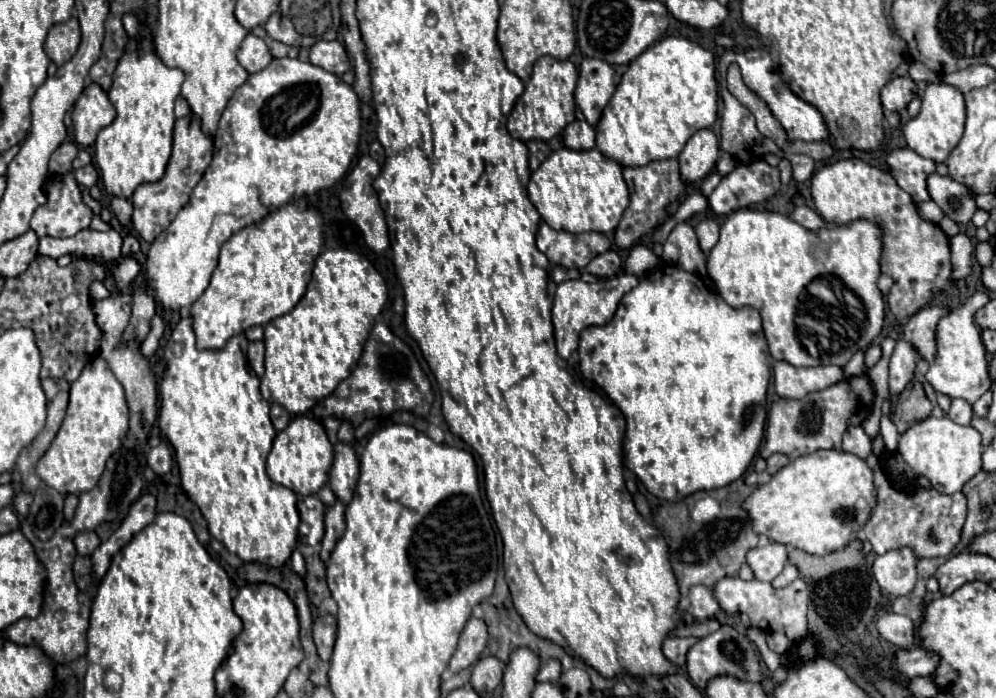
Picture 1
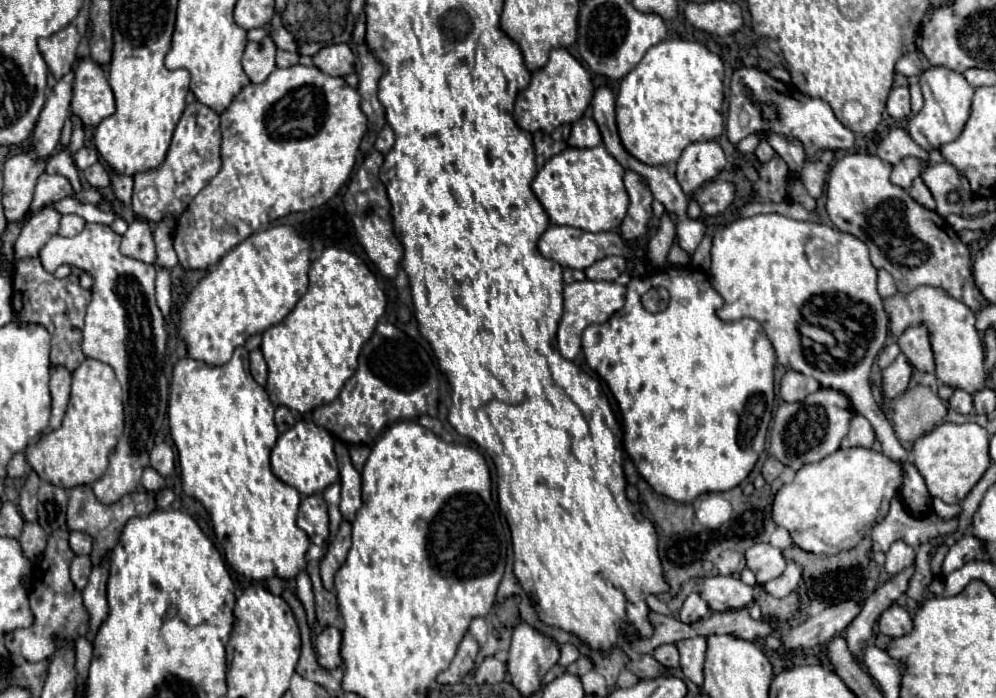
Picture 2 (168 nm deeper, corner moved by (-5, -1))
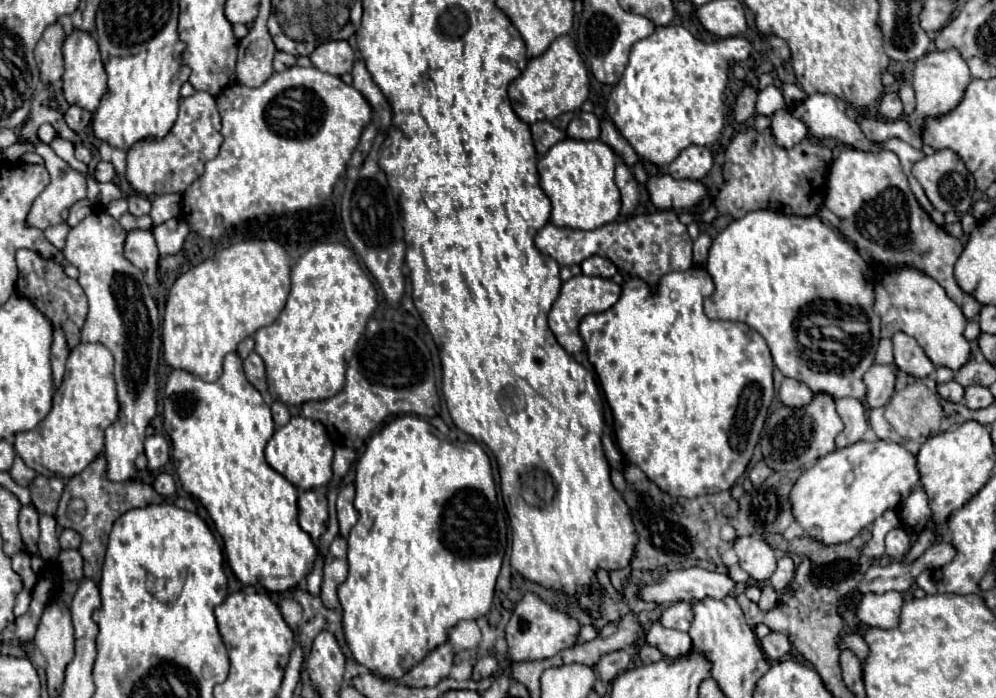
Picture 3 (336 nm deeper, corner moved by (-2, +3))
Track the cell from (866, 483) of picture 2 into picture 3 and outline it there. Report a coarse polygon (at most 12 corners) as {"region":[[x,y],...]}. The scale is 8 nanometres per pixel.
{"region":[[886,440],[822,456],[790,490],[806,536],[852,540],[918,484]]}

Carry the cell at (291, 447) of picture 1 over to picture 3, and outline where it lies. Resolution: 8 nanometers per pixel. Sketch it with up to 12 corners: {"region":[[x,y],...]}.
{"region":[[294,416],[266,462],[296,488],[332,478],[334,446],[320,422]]}

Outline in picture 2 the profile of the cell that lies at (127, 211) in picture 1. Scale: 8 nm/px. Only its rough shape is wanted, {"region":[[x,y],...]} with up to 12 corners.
{"region":[[113,172],[115,196],[131,204],[133,176]]}

